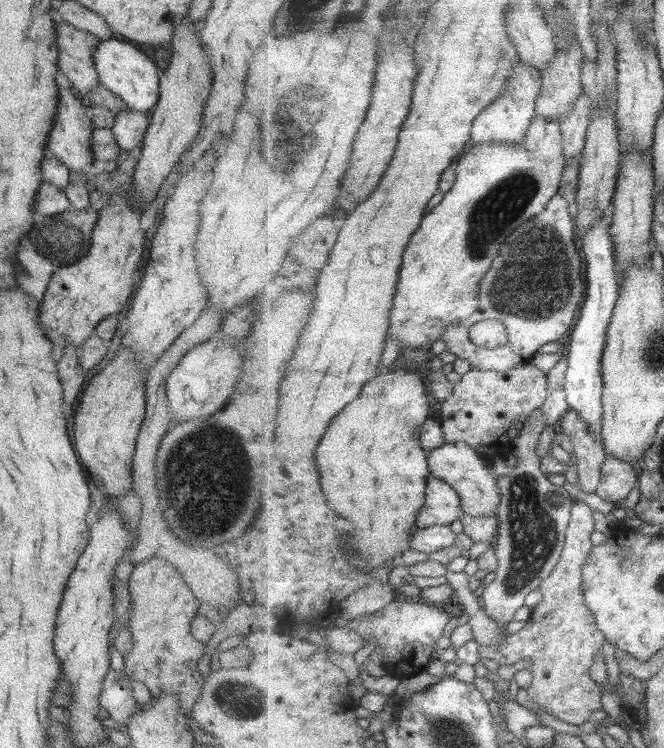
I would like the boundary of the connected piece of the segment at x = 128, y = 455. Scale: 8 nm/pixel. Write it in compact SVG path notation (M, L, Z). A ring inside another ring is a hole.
M122 349L112 363L85 385L74 416L74 448L80 465L88 470L88 477L110 498L123 498L133 488L133 456L137 435L145 419L146 393L144 376L135 366L133 354Z

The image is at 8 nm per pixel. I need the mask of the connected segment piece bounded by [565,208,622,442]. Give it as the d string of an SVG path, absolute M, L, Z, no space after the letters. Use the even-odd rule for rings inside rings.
M613 208L600 222L585 234L584 253L586 254L588 298L584 308L581 308L580 323L570 340L570 368L565 390L568 393L569 405L577 410L580 416L591 426L593 435L604 441L605 427L605 376L603 373L603 358L608 342L608 332L612 326L617 302L620 300L622 278L620 277L616 242L612 234Z

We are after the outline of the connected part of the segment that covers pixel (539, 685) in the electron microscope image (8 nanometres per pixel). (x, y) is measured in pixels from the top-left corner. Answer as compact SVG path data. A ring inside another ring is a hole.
M576 500L573 508L571 525L567 530L567 546L563 552L561 562L552 573L550 579L541 586L543 599L534 608L534 611L525 624L525 627L514 635L508 635L499 647L486 646L481 648L483 657L491 659L493 666L512 666L522 662L524 659L532 659L532 664L527 668L532 673L534 679L527 689L531 699L546 709L550 715L559 720L575 725L576 728L586 724L594 712L604 711L602 686L592 678L592 666L596 664L598 654L603 654L606 646L607 636L597 627L594 611L587 605L584 595L584 565L589 556L596 548L592 544L592 532L596 530L596 518L594 518L594 508L590 504L581 500Z

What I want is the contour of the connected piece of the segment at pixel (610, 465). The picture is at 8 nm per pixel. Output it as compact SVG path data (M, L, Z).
M609 452L602 472L604 472L604 476L602 476L603 482L596 493L604 500L614 504L619 500L628 498L632 488L638 486L634 466L614 457Z

